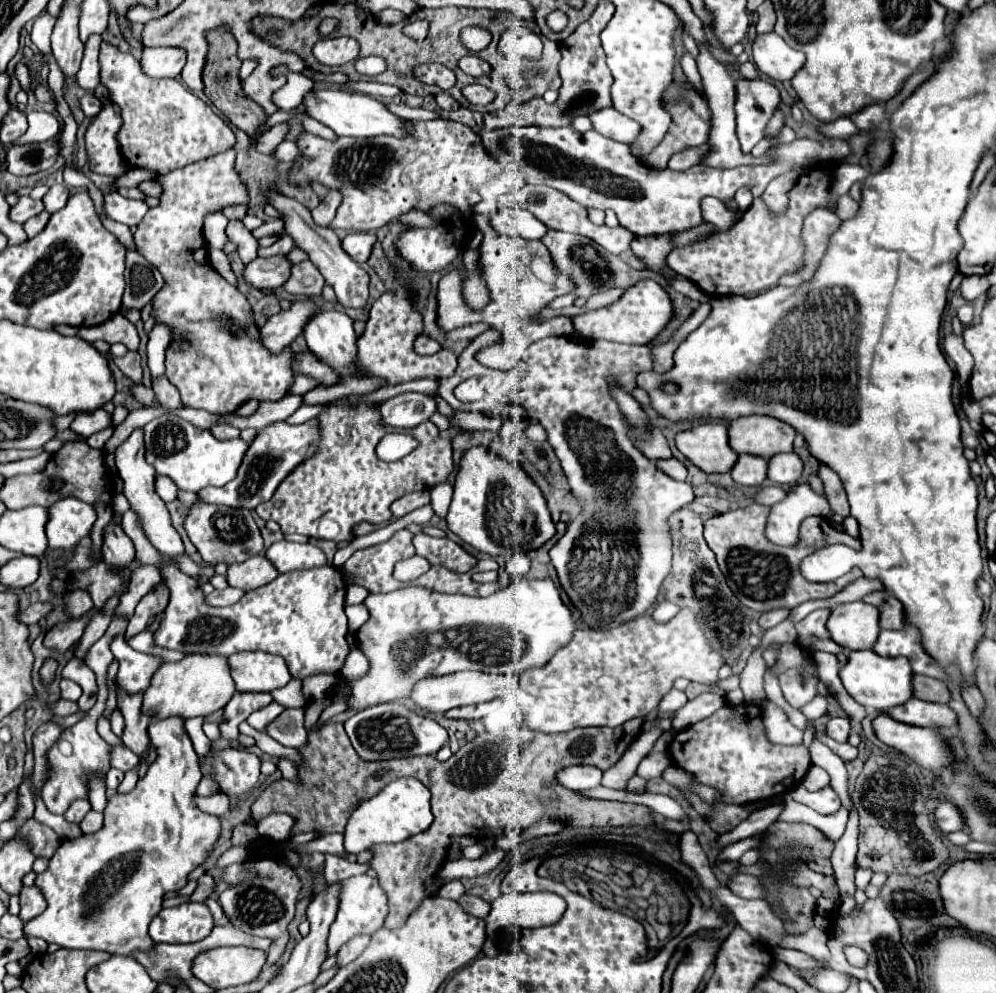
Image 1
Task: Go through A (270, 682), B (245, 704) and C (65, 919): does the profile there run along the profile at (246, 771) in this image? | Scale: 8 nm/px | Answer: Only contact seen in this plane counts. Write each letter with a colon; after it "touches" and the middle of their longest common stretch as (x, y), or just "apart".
A: apart
B: touches (220, 750)
C: touches (200, 768)

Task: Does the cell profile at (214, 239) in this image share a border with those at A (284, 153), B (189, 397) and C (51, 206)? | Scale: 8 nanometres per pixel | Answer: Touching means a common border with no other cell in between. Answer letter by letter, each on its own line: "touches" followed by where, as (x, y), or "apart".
A: apart
B: touches (203, 227)
C: apart

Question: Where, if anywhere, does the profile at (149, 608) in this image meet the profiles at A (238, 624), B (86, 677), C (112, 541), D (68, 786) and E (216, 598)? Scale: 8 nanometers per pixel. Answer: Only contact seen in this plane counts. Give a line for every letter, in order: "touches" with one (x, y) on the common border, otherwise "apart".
A: touches (140, 599)
B: apart
C: apart
D: touches (126, 626)
E: apart

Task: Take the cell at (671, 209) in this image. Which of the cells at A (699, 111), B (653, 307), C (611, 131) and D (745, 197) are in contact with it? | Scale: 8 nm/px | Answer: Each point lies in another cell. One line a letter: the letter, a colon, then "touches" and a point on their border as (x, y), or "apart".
A: touches (650, 166)
B: apart
C: touches (609, 137)
D: touches (747, 186)

